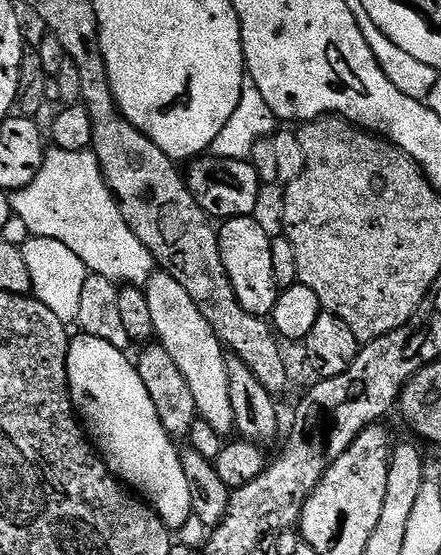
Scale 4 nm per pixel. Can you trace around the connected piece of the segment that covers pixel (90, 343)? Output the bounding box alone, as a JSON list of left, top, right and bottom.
[68,333,194,533]

